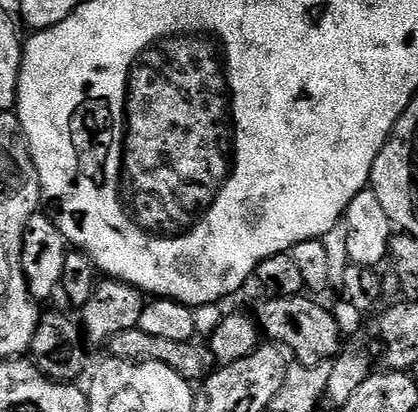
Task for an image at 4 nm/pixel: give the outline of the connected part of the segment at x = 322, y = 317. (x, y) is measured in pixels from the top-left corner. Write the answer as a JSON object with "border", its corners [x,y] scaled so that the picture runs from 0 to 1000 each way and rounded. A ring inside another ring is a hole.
{"border":[[[727,714],[696,721],[644,721],[610,772],[622,801],[646,813],[656,835],[665,835],[720,886],[754,883],[778,871],[797,871],[821,840],[816,794],[806,774],[778,745],[766,745],[749,726],[730,726]]]}

